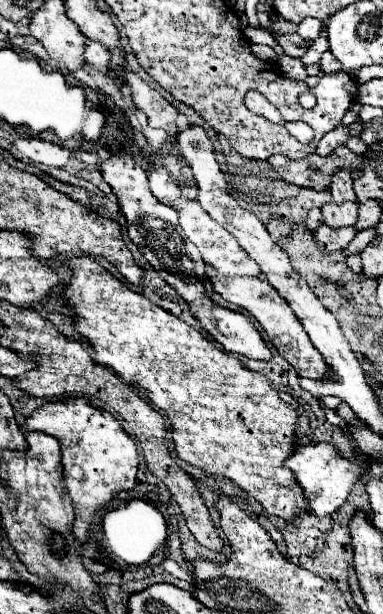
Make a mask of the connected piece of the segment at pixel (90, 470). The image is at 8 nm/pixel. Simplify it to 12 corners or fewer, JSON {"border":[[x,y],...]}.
{"border":[[85,397],[47,403],[23,431],[61,443],[73,533],[137,485],[135,441]]}

